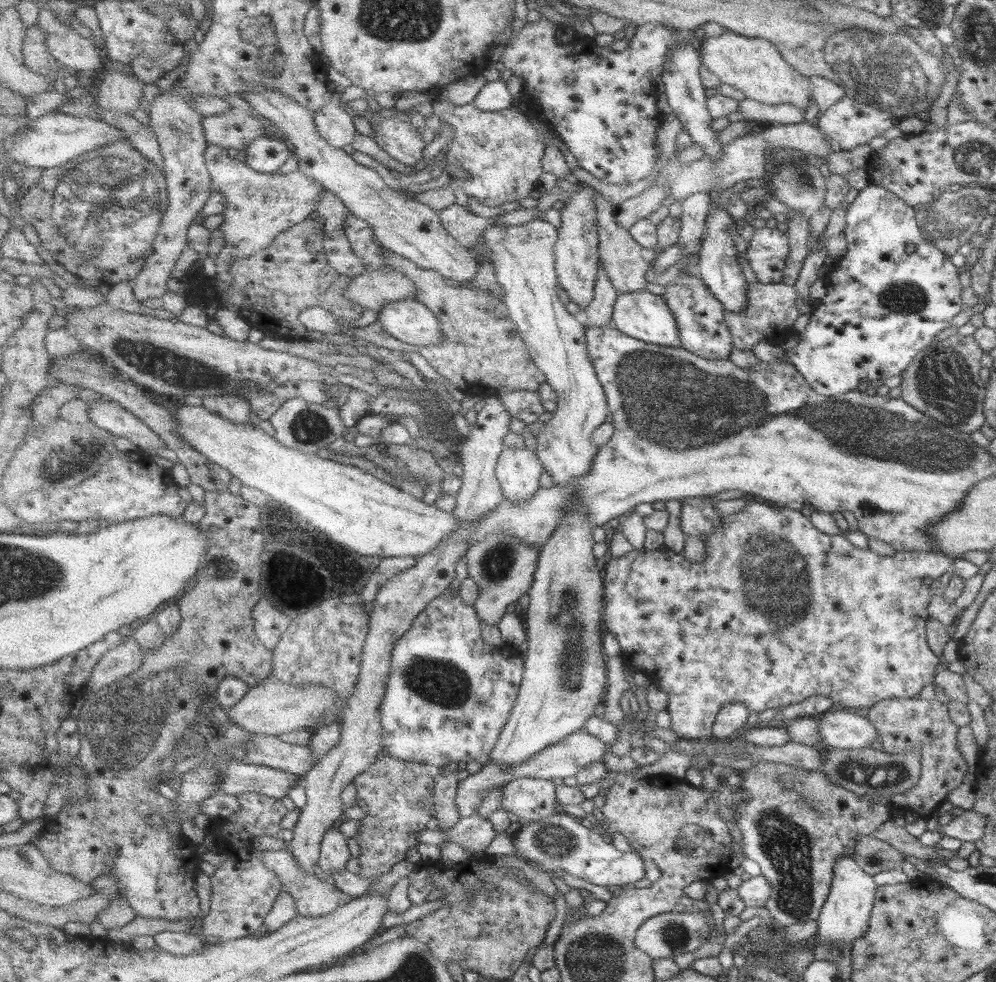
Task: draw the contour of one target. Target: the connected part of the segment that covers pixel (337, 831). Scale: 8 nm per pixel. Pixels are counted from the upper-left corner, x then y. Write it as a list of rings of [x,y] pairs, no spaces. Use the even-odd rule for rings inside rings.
[[[331,827],[322,840],[319,865],[330,880],[333,880],[335,873],[345,869],[351,858],[347,839],[339,827]]]

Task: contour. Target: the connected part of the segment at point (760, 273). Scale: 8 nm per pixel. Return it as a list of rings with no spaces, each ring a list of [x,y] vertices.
[[[763,227],[753,232],[745,257],[759,283],[779,283],[787,259],[786,233]]]

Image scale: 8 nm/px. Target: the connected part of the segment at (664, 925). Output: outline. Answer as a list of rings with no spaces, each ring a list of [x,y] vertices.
[[[710,911],[709,915],[702,912],[664,912],[644,922],[635,937],[635,946],[649,954],[651,959],[671,959],[674,955],[695,952],[703,946],[711,932],[716,932],[711,928],[714,922]]]

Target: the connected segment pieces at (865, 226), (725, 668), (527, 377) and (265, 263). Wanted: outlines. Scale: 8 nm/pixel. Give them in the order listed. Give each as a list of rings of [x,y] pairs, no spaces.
[[[868,183],[861,190],[858,190],[856,197],[848,203],[845,209],[845,225],[842,230],[846,242],[846,254],[855,254],[855,256],[843,256],[839,261],[835,262],[833,268],[823,276],[825,296],[823,299],[815,303],[814,309],[809,316],[808,323],[802,332],[797,333],[799,341],[797,345],[790,351],[786,352],[786,358],[795,370],[805,379],[805,382],[817,394],[823,396],[837,396],[856,390],[860,380],[879,380],[889,378],[889,376],[897,376],[902,373],[911,359],[923,348],[929,346],[935,339],[935,334],[939,335],[941,330],[952,326],[953,316],[955,316],[962,308],[960,305],[960,292],[962,287],[957,279],[958,272],[956,267],[951,264],[948,257],[941,254],[935,248],[931,241],[924,239],[920,233],[919,227],[914,219],[915,210],[912,206],[907,206],[903,199],[897,198],[886,187],[877,186]]]
[[[756,500],[744,506],[741,512],[720,516],[719,527],[713,529],[704,545],[705,557],[702,562],[691,562],[687,554],[679,554],[670,548],[657,550],[632,550],[622,557],[611,557],[606,565],[606,610],[604,622],[620,644],[627,664],[636,665],[652,683],[662,686],[669,694],[668,712],[671,716],[670,729],[679,739],[709,740],[713,733],[714,718],[726,702],[741,703],[756,713],[768,708],[785,707],[805,700],[808,696],[820,694],[841,704],[844,710],[854,711],[869,708],[875,702],[886,698],[913,698],[941,669],[943,662],[929,650],[924,635],[928,621],[930,586],[923,585],[922,578],[938,578],[951,571],[952,559],[941,552],[933,551],[895,551],[893,556],[879,556],[867,549],[859,549],[840,535],[830,536],[818,532],[807,517],[800,514],[798,506],[794,509],[779,506],[765,506]]]
[[[388,249],[383,252],[388,267],[398,270],[416,282],[420,290],[416,300],[430,307],[439,318],[444,341],[432,347],[408,345],[402,340],[391,339],[380,320],[363,328],[350,329],[352,337],[389,350],[399,350],[404,357],[409,352],[420,353],[439,375],[465,395],[491,397],[500,392],[539,390],[541,383],[546,381],[546,374],[541,372],[532,359],[521,331],[511,320],[508,306],[502,298],[497,298],[489,290],[449,286],[442,274],[421,268]]]
[[[307,219],[292,226],[279,234],[274,244],[270,247],[255,253],[255,255],[247,259],[237,259],[234,262],[230,268],[230,273],[234,278],[234,286],[230,290],[219,290],[218,286],[216,286],[218,283],[216,276],[207,277],[205,273],[195,276],[189,273],[189,275],[187,274],[181,279],[190,286],[189,305],[199,306],[199,303],[204,301],[210,304],[215,302],[217,308],[230,306],[230,310],[239,314],[251,327],[260,330],[265,329],[279,338],[303,339],[310,342],[313,340],[321,341],[323,332],[311,330],[301,325],[300,313],[303,310],[312,306],[322,306],[331,311],[336,319],[356,321],[359,317],[362,317],[363,311],[366,309],[344,295],[344,290],[349,288],[354,276],[341,274],[338,270],[335,270],[334,266],[331,266],[329,261],[327,261],[323,247],[321,247],[321,242],[323,242],[323,224],[321,222]]]

